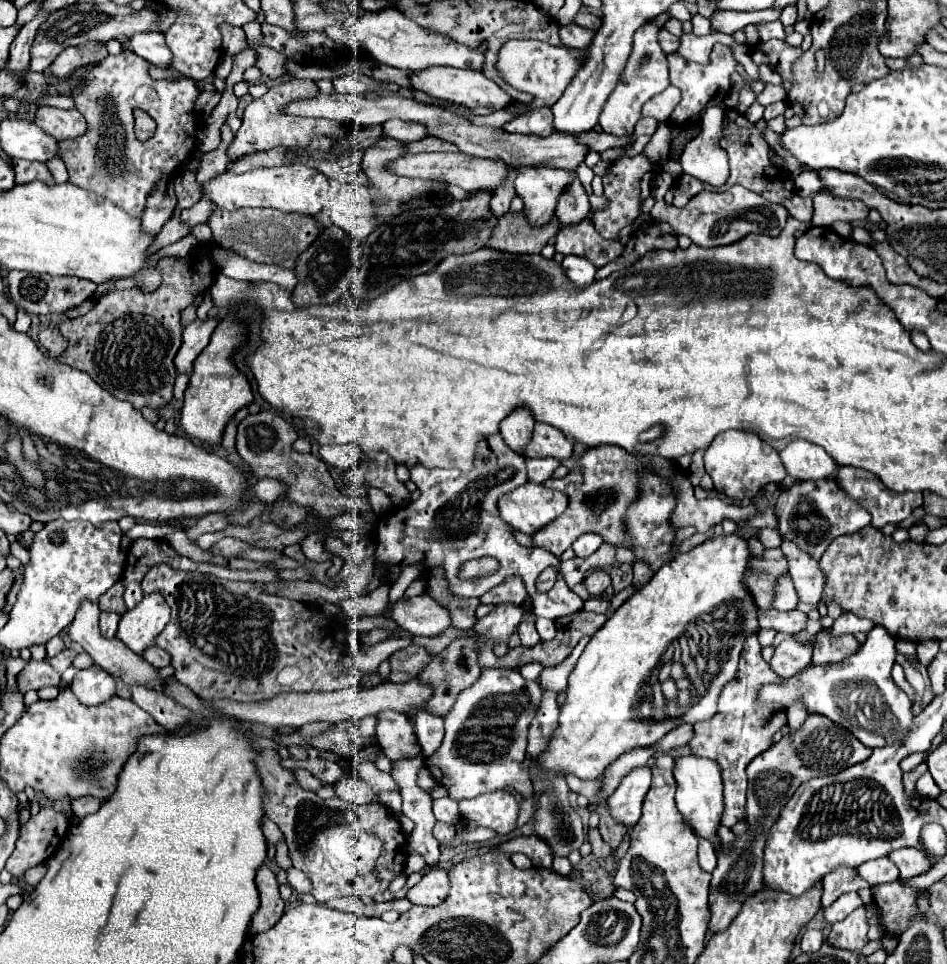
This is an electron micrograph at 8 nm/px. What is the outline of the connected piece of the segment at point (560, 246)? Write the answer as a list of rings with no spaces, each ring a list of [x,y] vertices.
[[[586,218],[580,224],[562,228],[558,232],[556,252],[564,254],[564,256],[574,254],[574,256],[588,258],[598,268],[602,268],[608,262],[616,260],[624,252],[624,246],[622,246],[620,240],[600,238],[600,234],[596,234],[590,218]]]

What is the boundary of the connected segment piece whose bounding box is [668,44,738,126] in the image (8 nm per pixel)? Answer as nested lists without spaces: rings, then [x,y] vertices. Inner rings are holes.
[[[716,44],[712,48],[712,56],[710,56],[708,64],[688,62],[680,54],[668,54],[668,62],[670,62],[670,84],[680,88],[680,92],[682,92],[682,100],[670,118],[670,122],[674,122],[678,126],[694,124],[696,120],[702,118],[702,114],[708,106],[722,104],[726,92],[730,90],[730,76],[732,76],[732,72],[736,72],[736,66],[738,66],[736,58],[732,56],[732,50],[722,44]]]

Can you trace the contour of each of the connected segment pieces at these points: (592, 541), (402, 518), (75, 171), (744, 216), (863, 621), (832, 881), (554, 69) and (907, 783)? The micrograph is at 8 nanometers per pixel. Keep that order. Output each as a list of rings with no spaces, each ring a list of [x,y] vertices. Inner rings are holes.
[[[584,534],[584,536],[580,536],[580,538],[572,544],[572,548],[574,548],[576,556],[588,558],[592,552],[596,552],[596,550],[602,546],[602,542],[604,542],[604,540],[602,540],[598,534]]]
[[[500,434],[482,438],[476,448],[476,462],[468,474],[460,474],[460,470],[428,470],[424,466],[416,466],[410,470],[410,480],[422,492],[416,502],[410,502],[404,510],[394,510],[390,516],[382,518],[376,526],[376,562],[388,564],[392,578],[398,578],[404,566],[408,564],[424,564],[422,576],[428,578],[432,566],[444,566],[450,590],[460,596],[480,598],[490,588],[498,586],[504,578],[518,574],[532,596],[533,613],[555,621],[558,617],[568,616],[582,608],[582,600],[569,589],[560,575],[560,558],[548,554],[542,548],[524,548],[520,546],[510,528],[498,516],[496,502],[502,494],[522,486],[528,482],[526,474],[526,458],[510,450]],[[474,558],[496,558],[498,570],[486,574],[476,580],[460,578],[460,566]],[[546,568],[556,568],[559,572],[557,591],[538,592],[536,578]]]
[[[122,52],[108,56],[94,68],[86,68],[88,80],[72,96],[76,110],[88,122],[88,132],[74,140],[60,142],[60,156],[66,164],[72,184],[112,200],[124,212],[140,218],[150,192],[162,176],[182,168],[186,158],[196,150],[196,132],[200,116],[194,112],[194,100],[200,94],[194,80],[154,82],[148,76],[150,62]],[[140,108],[156,120],[156,132],[150,140],[140,142],[134,136],[134,110]]]
[[[658,174],[656,182],[652,184],[652,196],[656,198],[656,204],[650,212],[652,218],[656,222],[668,222],[678,234],[690,236],[694,244],[704,248],[728,246],[732,242],[740,242],[740,238],[748,234],[766,234],[776,238],[784,230],[786,220],[790,216],[784,206],[768,202],[766,198],[746,190],[744,186],[732,186],[726,192],[702,190],[684,208],[676,208],[676,206],[666,206],[664,190],[660,188],[660,174]]]
[[[844,612],[838,620],[834,620],[834,626],[830,628],[832,634],[836,636],[842,636],[842,634],[856,634],[856,632],[868,632],[872,630],[874,624],[868,620],[868,618],[856,618],[854,614],[848,614]]]
[[[840,866],[824,876],[824,894],[822,894],[822,906],[830,906],[834,900],[838,900],[842,894],[860,890],[860,888],[870,888],[868,882],[864,882],[858,874],[856,868],[850,866]]]
[[[510,40],[502,46],[500,58],[498,58],[498,72],[500,76],[510,84],[516,86],[522,92],[530,92],[534,96],[534,102],[526,110],[514,110],[514,112],[498,112],[496,116],[466,116],[468,122],[472,124],[484,124],[492,128],[502,128],[510,118],[516,118],[520,114],[526,114],[536,108],[550,108],[556,104],[556,100],[562,96],[566,86],[572,82],[580,66],[584,64],[584,58],[588,56],[588,48],[584,50],[570,50],[562,46],[552,46],[540,40]]]
[[[922,762],[920,766],[916,766],[914,770],[910,770],[910,772],[906,772],[906,774],[904,774],[904,788],[906,788],[910,794],[916,794],[914,784],[916,784],[916,780],[918,780],[926,770],[928,770],[928,768],[926,768],[926,764]]]

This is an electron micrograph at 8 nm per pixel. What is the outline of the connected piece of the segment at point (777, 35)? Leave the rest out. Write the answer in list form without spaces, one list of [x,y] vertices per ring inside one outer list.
[[[779,20],[773,22],[760,22],[757,24],[760,42],[772,39],[785,39],[784,26]]]

